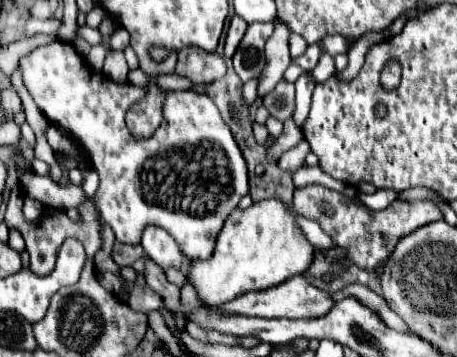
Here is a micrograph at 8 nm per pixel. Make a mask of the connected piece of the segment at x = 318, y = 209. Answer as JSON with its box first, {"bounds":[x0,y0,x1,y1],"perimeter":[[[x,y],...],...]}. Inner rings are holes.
{"bounds":[293,185,441,271],"perimeter":[[[307,185],[303,189],[295,189],[293,197],[293,211],[313,219],[321,225],[321,229],[331,237],[331,241],[337,247],[343,247],[347,253],[347,259],[351,259],[359,269],[373,271],[381,259],[387,259],[397,245],[399,237],[415,231],[421,225],[427,225],[429,221],[441,219],[441,211],[433,203],[419,203],[419,201],[393,201],[389,207],[381,211],[373,211],[365,207],[361,201],[345,197],[343,193],[337,193],[333,189],[327,189],[323,185]],[[381,233],[389,239],[387,243],[381,239]]]}

